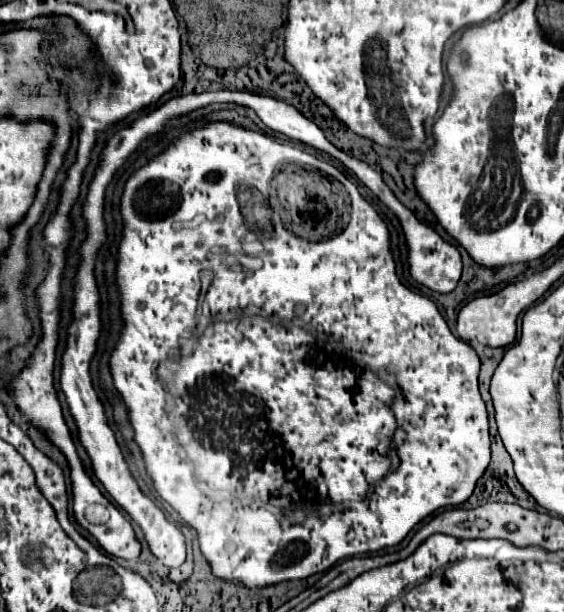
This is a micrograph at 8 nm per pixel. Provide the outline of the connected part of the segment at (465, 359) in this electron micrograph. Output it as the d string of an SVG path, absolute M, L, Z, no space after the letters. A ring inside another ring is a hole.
M213 122L213 124L209 124L209 126L205 126L205 128L199 128L199 130L193 130L193 132L187 132L187 134L183 134L183 136L179 136L179 138L177 138L177 140L175 140L175 142L173 142L173 144L171 144L171 146L169 146L169 148L167 148L167 150L165 150L165 152L163 152L163 154L159 154L159 156L155 156L155 158L153 158L153 160L151 160L151 162L149 162L149 164L147 164L147 166L143 166L143 168L141 168L141 170L137 170L137 172L135 172L135 174L133 174L133 176L131 176L131 178L129 178L129 180L127 180L127 184L125 184L125 192L123 192L123 206L121 206L121 214L123 214L123 220L125 220L125 232L123 232L123 240L121 240L121 246L119 246L119 262L117 262L117 286L119 286L119 292L121 292L121 300L123 300L123 304L121 304L121 312L123 312L123 320L125 320L125 328L123 328L123 334L121 334L121 340L119 340L119 342L117 342L117 346L115 346L115 350L113 350L113 354L111 354L111 374L113 374L113 384L115 384L115 388L117 388L117 390L119 390L119 394L121 394L121 396L123 396L123 402L125 402L125 404L127 404L127 408L129 408L129 416L131 416L131 424L133 424L133 430L135 430L135 440L137 440L137 444L139 444L139 446L141 446L141 452L143 452L143 456L145 456L145 464L147 464L147 472L149 472L149 476L151 476L151 478L153 478L153 491L152 491L152 494L151 494L151 496L152 496L152 498L153 498L153 500L155 500L155 502L156 502L156 504L157 504L157 506L159 506L159 508L161 508L161 509L162 509L162 510L163 510L163 514L165 514L165 516L167 516L167 518L169 518L169 519L172 519L172 520L174 520L174 521L175 521L175 522L176 522L176 523L177 523L177 524L179 524L179 526L180 526L180 527L181 527L181 529L182 529L182 531L183 531L183 528L184 528L184 526L187 526L187 527L188 527L188 528L195 528L195 530L197 530L197 534L199 534L199 544L201 544L201 552L203 552L203 556L205 556L205 558L207 558L207 560L209 560L209 564L211 564L211 568L213 568L213 574L215 574L215 576L219 576L219 578L223 578L223 580L237 580L237 582L243 582L243 584L245 584L245 586L251 586L251 588L263 588L263 586L269 586L269 584L277 584L277 582L283 582L283 580L297 580L297 578L307 578L307 576L311 576L311 574L315 574L315 572L323 572L323 570L327 570L327 568L331 568L331 566L333 566L333 564L335 564L335 562L339 562L339 560L343 560L343 558L353 558L353 556L361 556L361 554L367 554L367 552L375 552L375 550L381 550L381 548L387 548L387 546L395 546L395 544L399 544L399 542L401 542L401 540L403 540L403 538L405 538L405 536L407 536L407 532L409 532L409 530L411 530L411 528L413 528L413 526L415 526L415 524L419 524L419 522L421 522L421 520L423 520L423 518L427 518L427 516L429 516L429 514L433 514L433 512L435 512L435 510L439 510L439 508L443 508L443 506L457 506L457 504L461 504L461 502L465 502L465 500L467 500L467 498L469 498L469 496L471 496L471 492L473 492L473 488L475 488L475 484L477 484L477 480L479 480L479 478L481 478L481 476L483 476L483 472L485 472L485 468L487 468L487 464L489 464L489 458L491 458L491 450L489 450L489 444L491 444L491 440L489 440L489 418L487 418L487 406L485 406L485 402L483 402L483 398L481 398L481 394L479 394L479 382L477 382L477 376L479 376L479 356L477 356L477 352L475 352L475 350L473 350L473 348L471 348L471 346L469 346L469 344L465 344L465 342L463 342L463 340L459 340L459 338L455 338L455 336L453 336L453 334L451 334L451 330L449 330L449 326L447 326L447 324L445 324L445 320L443 320L443 316L441 316L441 314L439 314L439 310L437 310L437 306L435 306L435 304L433 304L433 302L431 302L431 300L429 300L429 298L423 298L423 296L422 296L422 295L420 295L420 294L419 294L419 293L416 293L416 292L411 292L411 289L410 289L410 288L405 288L405 286L403 286L403 284L401 284L401 282L399 282L399 278L397 278L397 274L395 274L395 260L393 260L393 256L391 256L391 250L389 250L389 232L387 232L387 226L385 226L385 224L383 224L383 220L381 220L381 218L379 218L379 214L377 214L377 212L375 212L375 210L373 210L373 208L371 208L371 204L367 204L367 202L365 202L365 198L363 198L363 196L361 196L361 194L359 194L359 190L357 190L357 186L355 186L355 184L353 184L353 182L349 182L349 180L347 180L347 178L345 178L345 174L343 174L343 172L339 172L339 170L337 170L337 168L335 168L335 166L331 166L331 164L327 164L327 162L321 162L321 160L317 160L317 158L313 158L313 156L312 156L312 155L310 155L310 154L305 154L305 152L304 152L304 151L302 151L302 150L299 150L299 149L297 149L297 148L295 148L295 147L294 147L294 146L293 146L293 145L290 145L290 144L277 144L277 142L275 142L275 140L271 140L271 138L267 138L267 136L263 136L263 134L259 134L259 132L253 132L253 130L245 130L245 128L239 128L239 126L235 126L235 124L229 124L229 122ZM287 162L299 162L299 164L301 164L301 166L312 166L312 168L316 168L316 169L318 169L318 170L320 170L320 171L321 171L321 172L322 172L322 173L324 173L324 174L325 174L325 175L328 175L328 176L331 176L331 177L332 177L332 178L334 178L334 179L336 179L336 180L339 180L339 182L341 182L341 184L345 184L345 188L347 188L347 192L349 192L349 196L351 196L351 204L353 204L353 210L351 210L351 220L349 220L349 224L347 224L347 228L345 228L345 230L343 230L343 232L341 232L341 234L339 234L339 236L333 236L333 238L327 238L327 240L321 240L321 242L309 242L309 240L303 240L303 238L297 238L297 236L295 236L295 234L293 234L293 232L287 232L287 229L286 229L286 230L275 230L275 228L274 228L274 225L276 225L276 226L277 226L277 225L282 225L282 226L283 226L283 227L284 227L284 228L285 228L285 226L284 226L284 223L283 223L283 221L282 221L282 219L283 219L283 213L277 213L277 212L275 212L275 211L273 211L273 210L272 210L272 222L271 222L271 208L269 208L269 202L267 202L267 198L269 198L269 194L267 194L267 188L265 188L265 186L269 186L269 176L271 176L271 174L279 174L279 172L281 172L281 166L283 166L283 164L287 164ZM245 192L261 192L261 196L245 196ZM251 244L257 244L257 248L259 248L259 252L257 252L257 254L251 254L251 252L247 252L247 250L251 250ZM215 248L227 248L227 252L225 252L225 254L223 254L223 256L217 256L217 254L215 254L215 252L213 252L213 250L215 250ZM247 256L257 256L257 258L259 258L259 260L261 260L261 266L247 266ZM203 270L213 270L213 274L215 274L215 276L213 276L213 282L211 282L211 286L209 286L209 288L207 288L207 292L205 292L205 296L203 296L203 300L201 300L201 292L203 292L203 286L201 286L201 278L199 278L199 272L203 272ZM297 302L303 302L303 304L307 304L307 310L305 310L305 314L303 314L303 318L305 318L305 322L307 322L307 324L311 324L311 326L321 326L321 334L329 334L329 336L333 336L333 338L335 338L335 340L337 340L337 342L339 342L339 344L343 344L343 346L345 346L345 348L337 348L337 344L333 344L333 340L325 340L325 336L317 336L317 332L313 332L313 328L305 328L305 324L303 324L303 326L301 326L301 332L285 332L285 328L299 328L299 326L297 326L297 324L295 324L295 322L293 322L293 324L277 324L277 318L279 318L279 320L293 320L293 306L295 306L295 304L297 304ZM199 304L201 304L201 310L203 310L203 316L207 316L207 318L211 318L211 316L215 316L215 314L227 314L227 312L231 312L231 310L243 310L243 308L251 308L251 310L257 310L257 312L259 312L259 314L263 314L263 316L269 316L269 318L261 318L261 316L255 316L255 318L253 318L253 320L235 320L235 322L217 322L217 324L213 324L213 326L207 326L207 330L205 330L205 332L203 332L203 336L201 336L201 338L199 338L199 344L197 344L197 348L195 348L195 354L191 354L191 356L187 356L187 358L179 358L179 366L177 366L177 368L175 368L175 372L173 372L173 367L174 367L174 365L175 365L175 357L176 357L176 356L177 356L177 354L179 354L179 353L180 353L180 352L181 352L181 342L179 342L179 340L181 340L181 338L191 338L191 336L193 336L193 334L191 334L191 328L193 328L193 326L197 326L197 310L199 310ZM345 350L349 350L349 351L353 351L353 352L358 352L358 353L360 353L360 355L361 355L361 356L362 356L362 357L363 357L363 366L364 366L364 368L363 368L363 366L361 366L361 364L359 364L359 362L355 362L355 358L353 358L353 354L347 354L347 352L345 352ZM171 372L173 372L173 382L171 382L171 384L169 384L169 394L175 394L175 396L174 396L174 397L173 397L173 398L172 398L172 399L175 399L175 400L176 400L176 399L177 399L177 402L176 402L176 408L175 408L175 409L170 409L170 408L174 408L174 407L172 407L172 406L174 406L174 401L173 401L173 402L172 402L172 399L171 399L171 400L170 400L170 399L169 399L169 398L168 398L168 392L167 392L167 387L166 387L166 388L165 388L165 387L164 387L164 386L163 386L163 384L162 384L162 382L165 382L165 381L166 381L166 380L167 380L167 379L169 379L169 376L170 376L170 375L171 375ZM389 432L393 432L393 436L391 436L391 444L393 444L393 450L395 450L395 456L399 456L399 460L401 460L401 462L399 462L399 466L397 466L397 468L395 468L395 470L393 470L393 472L389 472L389 464L391 464L391 462L389 462L389 458L387 458L387 448L385 448L385 440L389 440ZM381 476L385 476L385 482L383 482L383 484L375 484L375 486L373 486L373 480L379 480L379 478L381 478ZM305 486L309 486L309 488L311 488L311 490L313 490L313 492L315 492L315 494L313 494L313 496L311 496L311 498L309 498L309 496L307 496L307 494L305 494ZM259 498L279 498L279 500L283 500L283 498L285 498L285 500L283 500L283 504L285 504L285 506L287 506L287 508L291 508L291 510L295 510L295 508L293 508L293 506L289 506L289 504L297 504L297 506L301 506L301 508L303 508L303 510L305 510L305 512L303 512L303 514L299 514L299 516L297 516L297 520L293 520L293 518L291 518L291 516L287 516L287 514L271 514L271 512L269 512L269 510L265 510L265 508L255 508L255 504L253 504L253 502L255 502L255 500L259 500ZM347 500L349 500L349 504L357 504L357 506L353 506L353 508L345 508L345 510L341 510L341 512L339 512L339 514L333 514L333 516L329 516L329 518L327 518L327 520L323 520L323 518L319 518L319 516L317 516L317 514L313 514L313 512L317 512L317 508L319 508L319 506L321 506L321 502L347 502Z

